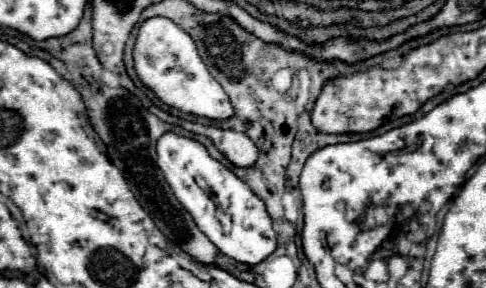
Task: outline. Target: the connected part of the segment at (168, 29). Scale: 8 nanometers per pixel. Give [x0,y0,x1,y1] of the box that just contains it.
[133,18,235,120]

